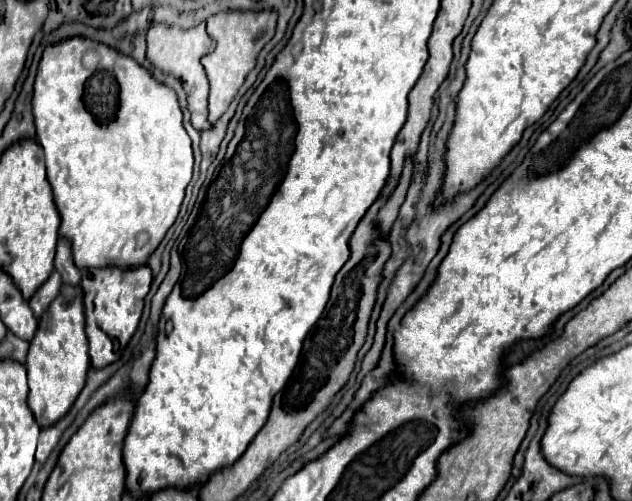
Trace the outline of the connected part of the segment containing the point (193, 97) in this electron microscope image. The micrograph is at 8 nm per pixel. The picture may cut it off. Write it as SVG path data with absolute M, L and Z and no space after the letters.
M152 23L148 29L148 59L162 71L178 77L184 81L184 89L188 93L188 109L192 113L192 125L202 131L208 129L208 81L206 81L206 71L200 63L202 55L210 53L214 49L214 39L206 33L206 25L194 25L190 29L180 29L180 27L170 27L164 23Z

